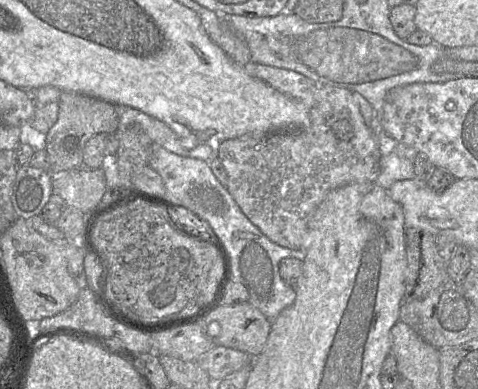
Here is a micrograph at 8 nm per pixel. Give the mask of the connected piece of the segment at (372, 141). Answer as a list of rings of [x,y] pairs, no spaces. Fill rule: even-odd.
[[[249,62],[242,67],[244,67],[245,71],[252,77],[257,78],[267,83],[277,91],[302,102],[308,109],[309,119],[307,125],[297,131],[278,132],[270,135],[244,135],[241,137],[227,139],[223,141],[219,145],[218,158],[224,166],[228,176],[228,183],[226,189],[234,198],[235,202],[238,204],[238,206],[247,216],[247,218],[256,227],[258,227],[260,231],[272,242],[282,247],[289,248],[291,250],[300,250],[305,240],[307,223],[313,212],[316,210],[316,208],[324,200],[324,198],[329,192],[345,185],[374,182],[377,179],[381,171],[380,147],[373,131],[364,122],[359,107],[352,97],[353,92],[349,89],[317,82],[295,71],[264,65],[260,63]]]

